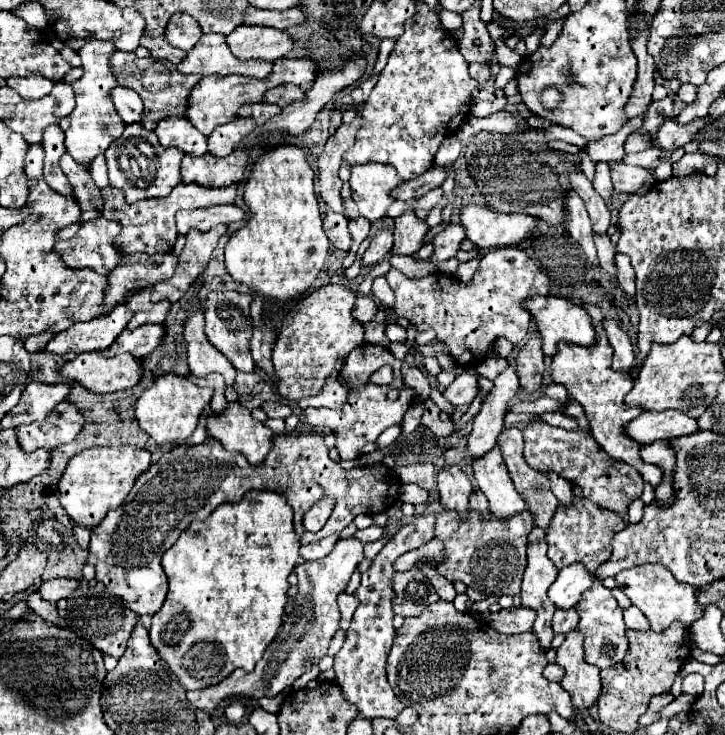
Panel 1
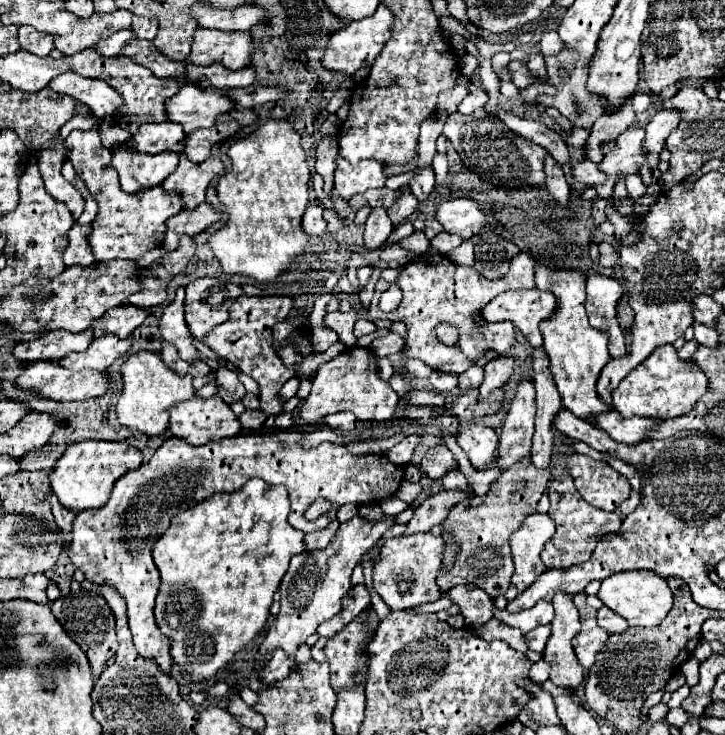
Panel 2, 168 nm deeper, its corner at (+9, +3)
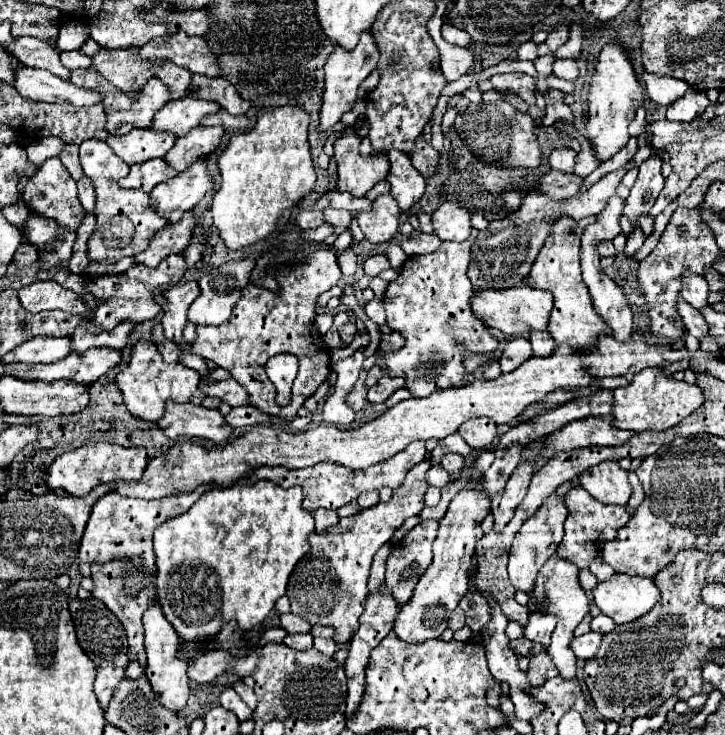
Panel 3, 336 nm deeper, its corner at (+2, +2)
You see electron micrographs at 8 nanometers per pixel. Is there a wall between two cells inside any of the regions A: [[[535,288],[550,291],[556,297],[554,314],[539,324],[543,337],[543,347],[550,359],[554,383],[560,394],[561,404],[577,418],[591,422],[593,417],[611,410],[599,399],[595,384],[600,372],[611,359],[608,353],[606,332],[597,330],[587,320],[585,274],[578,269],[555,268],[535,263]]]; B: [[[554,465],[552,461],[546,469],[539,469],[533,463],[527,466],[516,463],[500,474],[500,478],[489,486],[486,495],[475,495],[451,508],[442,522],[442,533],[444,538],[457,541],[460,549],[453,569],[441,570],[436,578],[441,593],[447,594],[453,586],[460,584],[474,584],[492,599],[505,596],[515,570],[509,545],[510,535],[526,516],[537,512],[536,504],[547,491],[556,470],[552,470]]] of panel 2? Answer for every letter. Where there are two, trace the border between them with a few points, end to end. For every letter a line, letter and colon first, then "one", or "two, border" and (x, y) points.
A: one
B: one

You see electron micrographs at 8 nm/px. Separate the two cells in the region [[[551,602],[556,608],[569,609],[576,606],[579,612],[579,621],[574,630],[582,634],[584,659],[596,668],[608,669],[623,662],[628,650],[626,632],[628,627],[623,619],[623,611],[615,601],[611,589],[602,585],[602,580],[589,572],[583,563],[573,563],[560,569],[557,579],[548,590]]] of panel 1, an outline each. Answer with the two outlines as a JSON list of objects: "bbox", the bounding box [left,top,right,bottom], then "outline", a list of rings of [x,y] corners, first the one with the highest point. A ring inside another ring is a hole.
[{"bbox":[548,563,598,609],"outline":[[[573,563],[560,569],[557,579],[551,584],[548,594],[556,608],[569,609],[576,606],[587,588],[598,580],[594,572],[589,572],[583,563]]]},{"bbox":[574,580,628,670],"outline":[[[597,580],[592,587],[584,591],[583,596],[576,603],[580,618],[574,630],[582,634],[584,659],[600,670],[623,662],[628,650],[626,637],[628,627],[625,625],[621,607],[611,594],[611,589],[604,587],[602,580]]]}]

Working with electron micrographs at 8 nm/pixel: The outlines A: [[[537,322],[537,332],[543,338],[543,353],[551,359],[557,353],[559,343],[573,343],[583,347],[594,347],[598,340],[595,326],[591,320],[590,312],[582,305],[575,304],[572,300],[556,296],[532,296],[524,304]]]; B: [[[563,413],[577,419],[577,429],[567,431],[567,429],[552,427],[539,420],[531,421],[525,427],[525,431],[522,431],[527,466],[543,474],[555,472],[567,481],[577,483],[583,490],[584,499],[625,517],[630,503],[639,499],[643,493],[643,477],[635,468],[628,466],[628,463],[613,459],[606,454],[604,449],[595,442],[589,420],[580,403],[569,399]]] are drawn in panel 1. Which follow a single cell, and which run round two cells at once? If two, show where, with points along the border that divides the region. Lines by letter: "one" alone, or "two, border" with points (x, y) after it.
A: one
B: one

